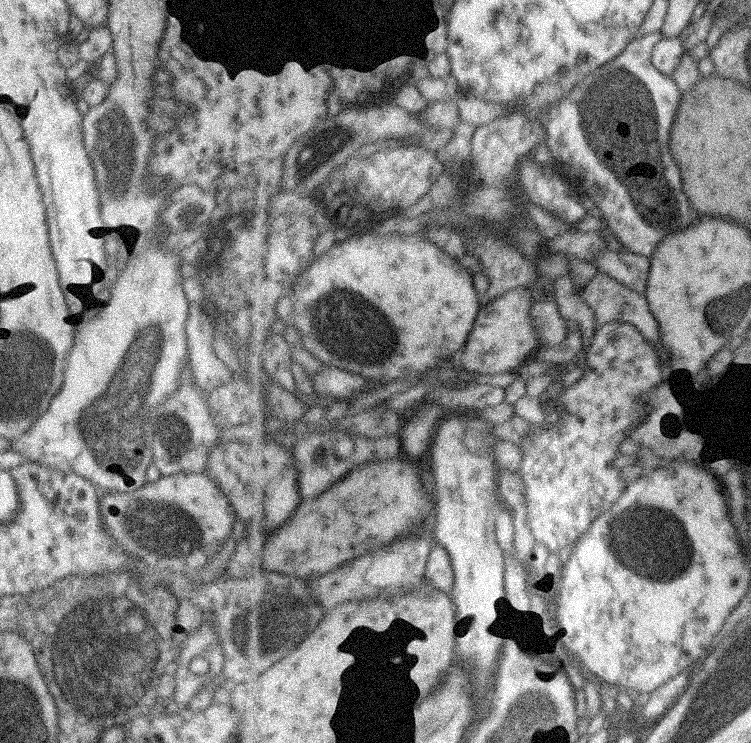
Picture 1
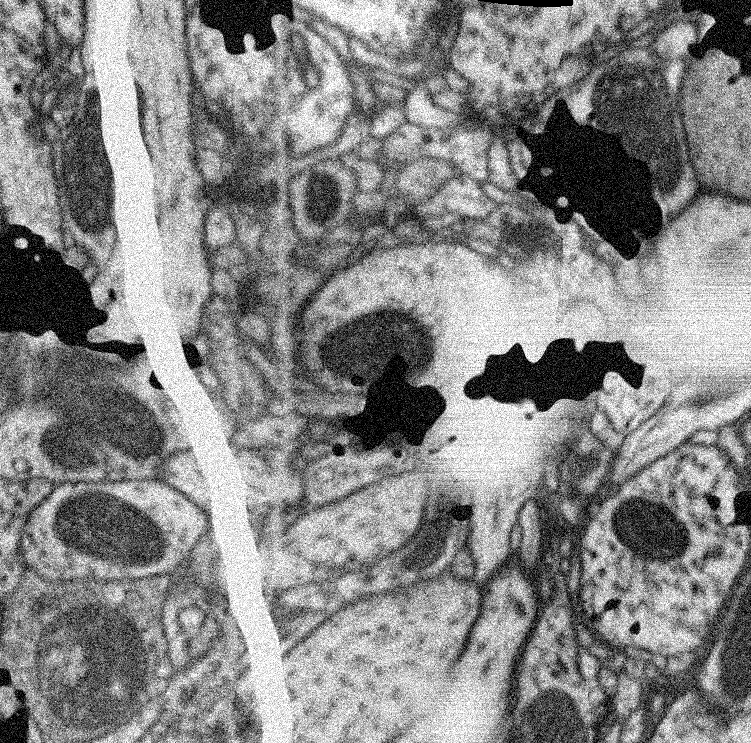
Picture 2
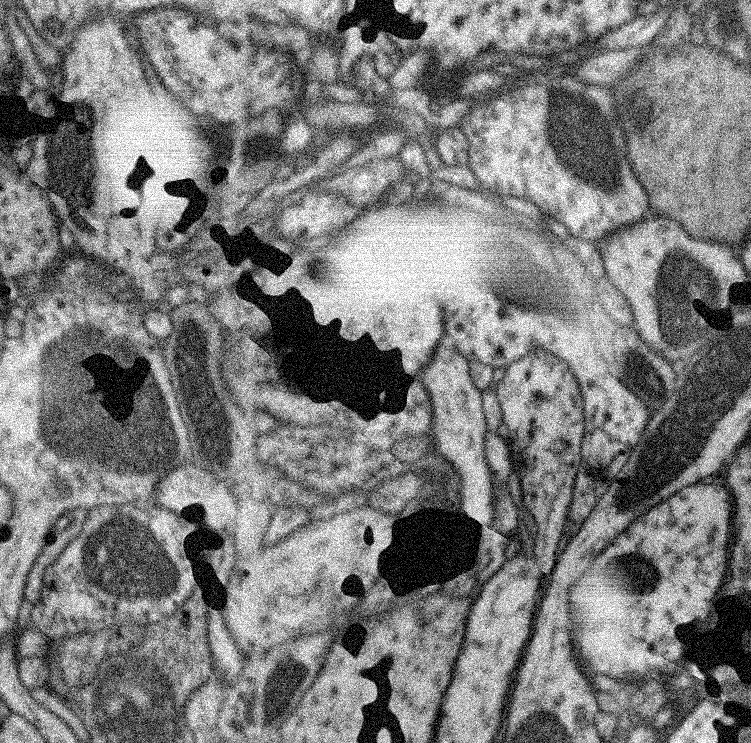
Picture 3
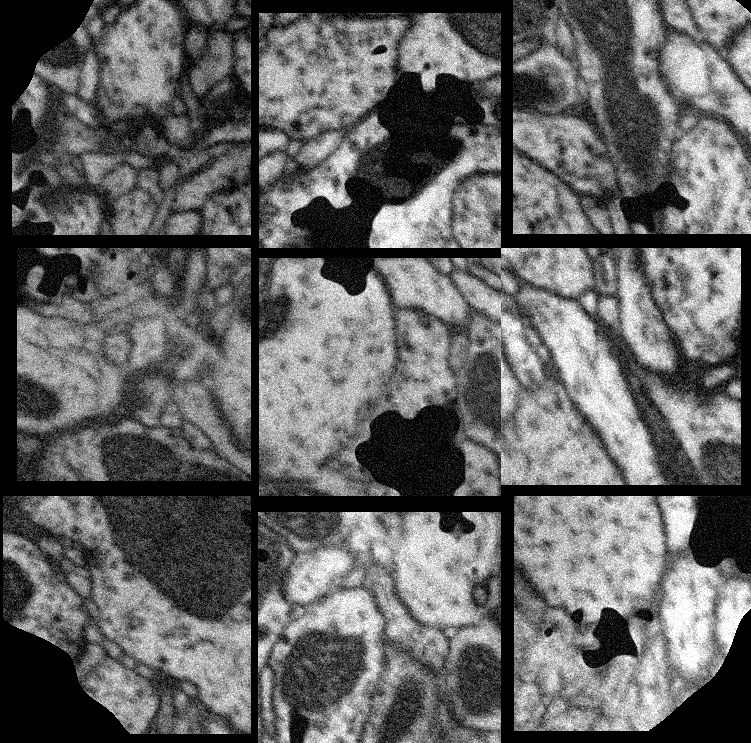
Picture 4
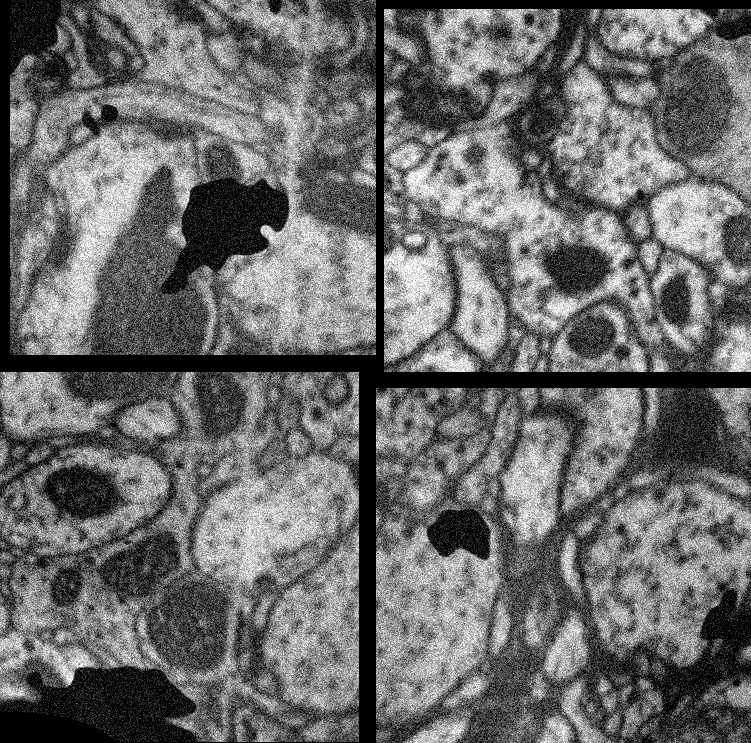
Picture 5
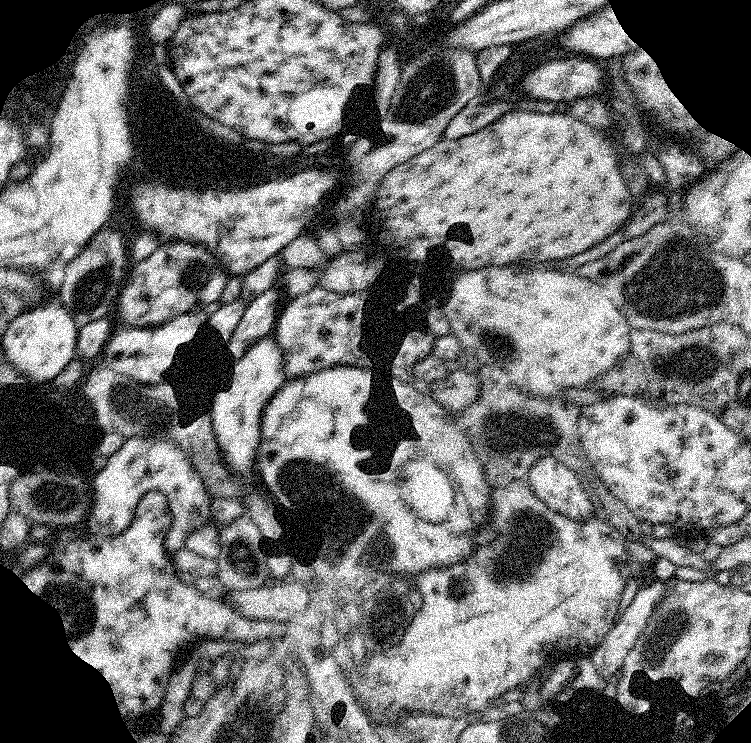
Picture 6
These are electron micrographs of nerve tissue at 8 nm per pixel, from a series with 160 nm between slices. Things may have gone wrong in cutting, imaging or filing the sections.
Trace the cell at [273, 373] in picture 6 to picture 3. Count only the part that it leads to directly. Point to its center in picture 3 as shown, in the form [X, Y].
[461, 432]

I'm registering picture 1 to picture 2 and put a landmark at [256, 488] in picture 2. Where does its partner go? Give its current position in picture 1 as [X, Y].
[235, 474]

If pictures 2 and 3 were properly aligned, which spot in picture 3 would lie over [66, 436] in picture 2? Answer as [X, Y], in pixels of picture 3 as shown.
[101, 466]

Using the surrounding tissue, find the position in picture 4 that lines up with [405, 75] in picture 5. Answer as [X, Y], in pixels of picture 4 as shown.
[119, 168]

